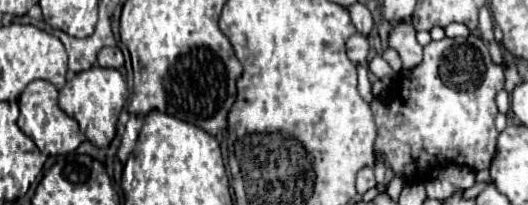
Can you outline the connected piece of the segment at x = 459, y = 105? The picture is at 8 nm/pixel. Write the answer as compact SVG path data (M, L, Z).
M469 34L467 38L443 38L439 42L429 42L425 46L423 62L413 70L401 72L397 94L389 100L371 102L377 124L377 154L383 156L385 164L391 166L393 172L401 174L407 182L423 180L427 172L437 164L461 164L473 170L487 168L497 146L499 132L495 130L495 116L499 110L495 96L499 90L503 90L503 82L503 68L493 64L489 48L479 36Z

